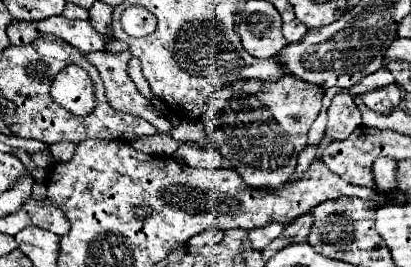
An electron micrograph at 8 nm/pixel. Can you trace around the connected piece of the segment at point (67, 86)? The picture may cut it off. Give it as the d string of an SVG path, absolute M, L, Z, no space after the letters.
M76 65L64 67L54 77L50 95L60 107L64 107L76 117L86 117L96 107L92 79L82 67L76 67Z

